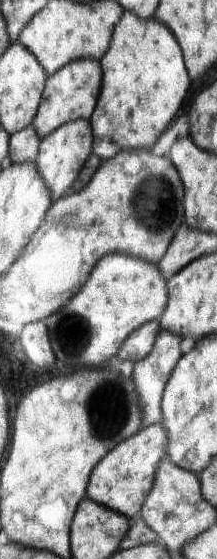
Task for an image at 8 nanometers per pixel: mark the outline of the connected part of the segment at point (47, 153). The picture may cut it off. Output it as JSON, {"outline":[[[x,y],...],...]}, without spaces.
{"outline":[[[75,120],[63,124],[49,136],[40,139],[37,157],[34,159],[38,172],[50,192],[50,200],[56,202],[71,193],[71,185],[79,175],[84,162],[93,153],[93,126],[87,120]]]}

